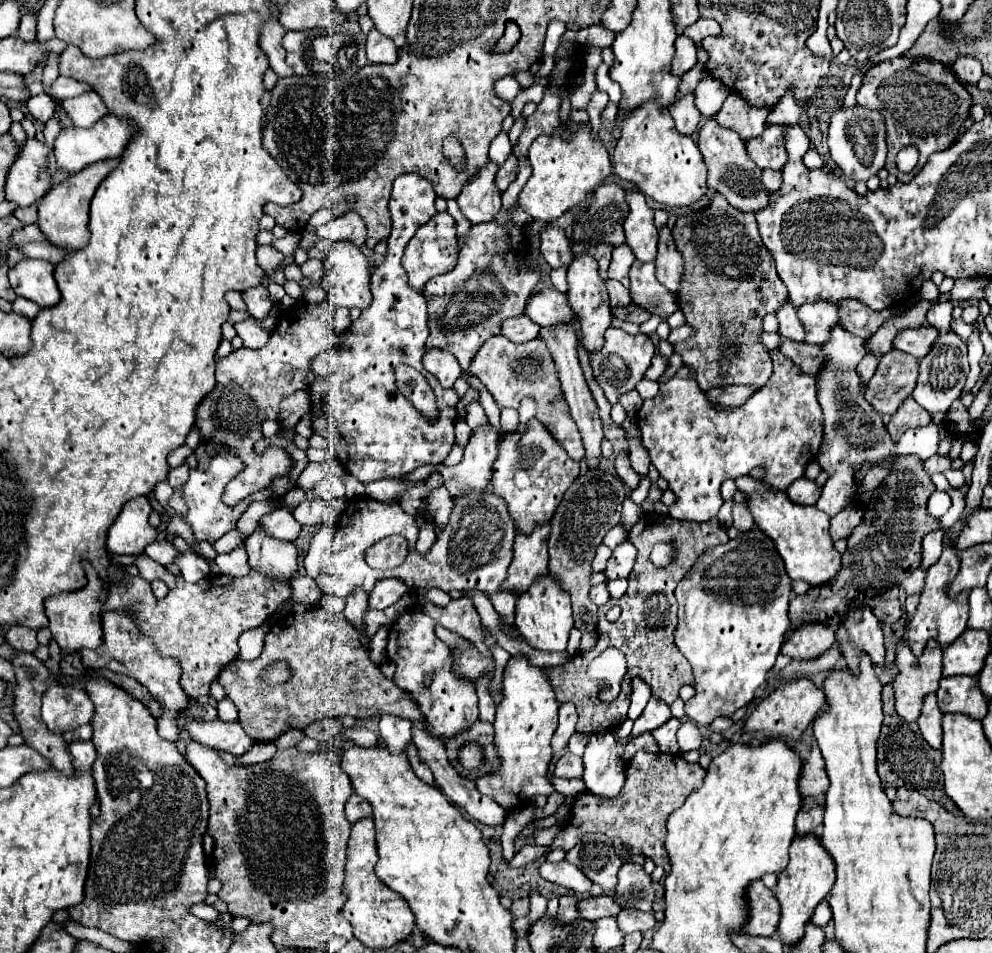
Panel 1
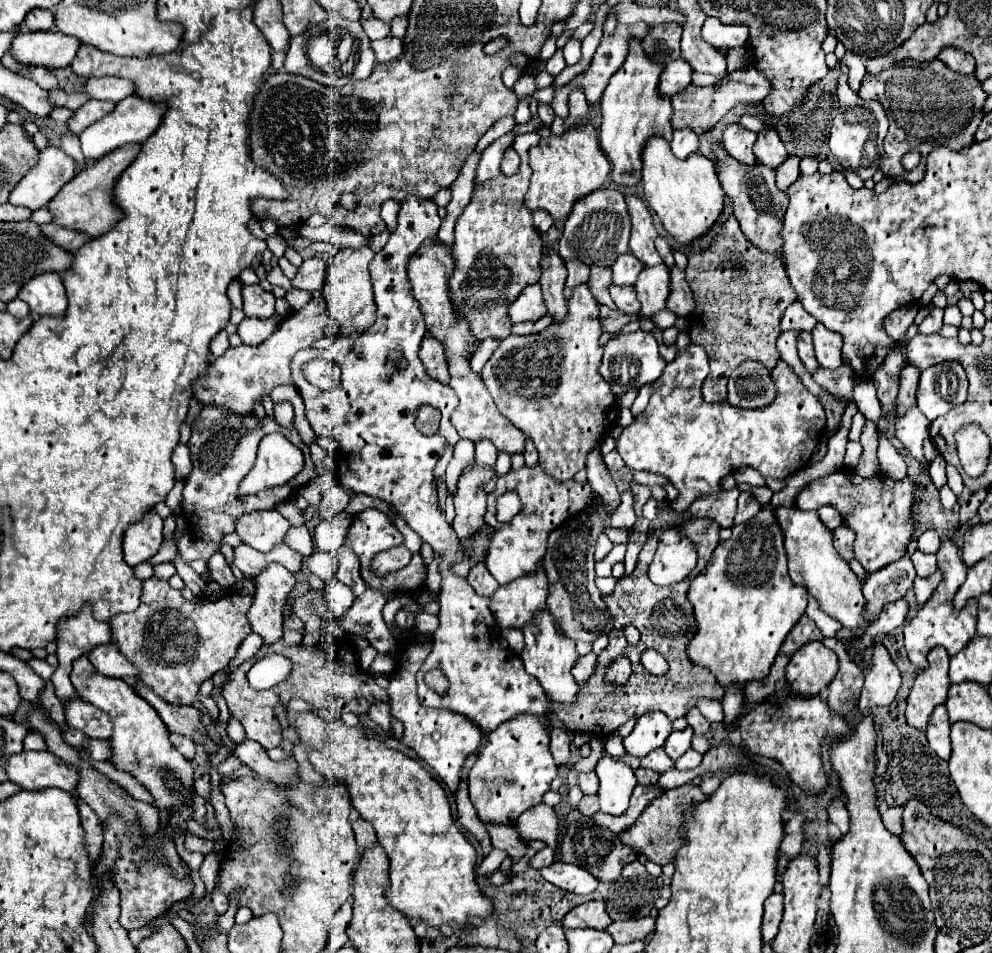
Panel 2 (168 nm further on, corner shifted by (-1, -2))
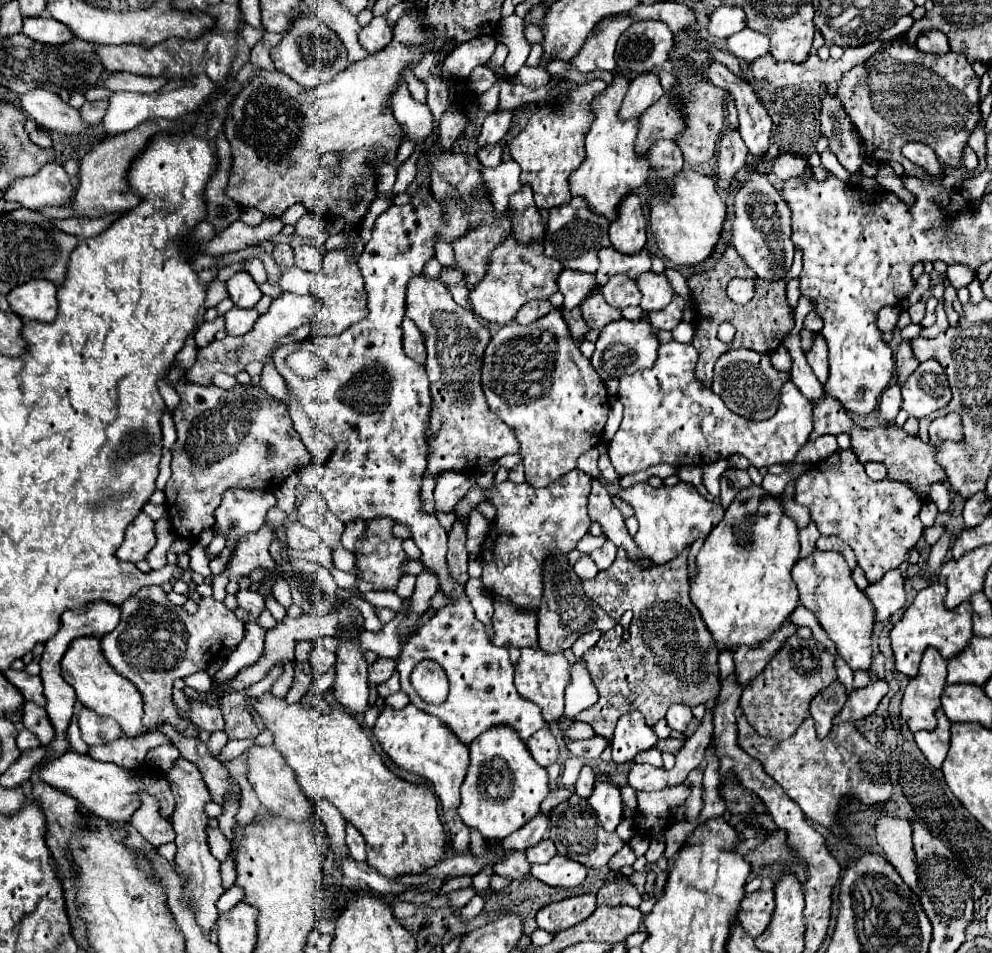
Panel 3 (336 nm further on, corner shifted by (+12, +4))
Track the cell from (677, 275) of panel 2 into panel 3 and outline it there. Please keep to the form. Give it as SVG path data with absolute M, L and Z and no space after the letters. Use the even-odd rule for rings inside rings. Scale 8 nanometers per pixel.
M675 294L669 306L665 306L663 310L657 310L657 312L649 312L647 316L649 316L651 326L661 328L661 330L673 330L683 318L683 308L685 308L685 298Z

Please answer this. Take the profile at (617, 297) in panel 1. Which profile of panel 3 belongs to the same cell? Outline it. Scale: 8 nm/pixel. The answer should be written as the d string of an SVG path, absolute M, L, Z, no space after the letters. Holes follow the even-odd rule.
M627 276L609 278L609 282L601 290L603 290L607 304L615 306L615 308L635 306L641 300L641 294L639 294L639 288L635 286L635 280L627 278Z

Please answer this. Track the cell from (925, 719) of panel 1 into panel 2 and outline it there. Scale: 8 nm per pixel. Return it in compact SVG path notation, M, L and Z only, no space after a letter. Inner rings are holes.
M938 706L932 714L932 720L928 724L926 736L928 736L928 744L930 748L944 760L950 760L950 752L952 752L952 744L950 744L950 720L948 720L948 712L944 706Z

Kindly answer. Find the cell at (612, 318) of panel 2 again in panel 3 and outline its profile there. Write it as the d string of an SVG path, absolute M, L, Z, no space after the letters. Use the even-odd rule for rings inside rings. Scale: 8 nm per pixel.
M573 308L573 310L563 310L563 316L567 318L567 324L569 324L569 328L571 328L571 336L575 338L575 342L579 342L585 334L587 334L587 322L583 320L583 316L581 316L581 310L579 308Z

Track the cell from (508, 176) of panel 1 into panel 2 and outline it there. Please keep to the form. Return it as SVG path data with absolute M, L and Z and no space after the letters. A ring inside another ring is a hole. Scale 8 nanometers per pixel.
M508 148L508 150L504 152L504 158L502 158L502 166L500 166L500 170L502 170L502 174L512 176L512 174L518 172L518 164L520 164L520 156L516 154L514 148Z

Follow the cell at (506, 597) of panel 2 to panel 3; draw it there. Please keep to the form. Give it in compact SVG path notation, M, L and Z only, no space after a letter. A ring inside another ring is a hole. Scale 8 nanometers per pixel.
M505 598L493 600L493 628L495 646L535 646L537 644L537 614L533 610L515 608Z

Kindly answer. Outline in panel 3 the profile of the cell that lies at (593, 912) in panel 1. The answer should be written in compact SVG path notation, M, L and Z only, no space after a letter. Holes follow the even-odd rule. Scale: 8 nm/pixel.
M581 894L581 896L565 898L561 902L547 904L543 910L539 910L535 920L537 926L547 932L561 932L591 916L595 908L597 908L595 894Z

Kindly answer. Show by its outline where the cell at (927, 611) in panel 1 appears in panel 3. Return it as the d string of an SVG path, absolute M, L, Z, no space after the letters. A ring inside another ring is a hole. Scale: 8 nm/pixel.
M933 582L931 586L923 588L917 594L915 602L905 610L903 618L893 626L889 636L891 636L891 646L895 652L895 666L899 672L907 676L915 676L921 654L925 652L927 646L937 648L939 654L949 660L955 654L959 654L959 650L963 650L969 638L973 636L971 634L971 604L963 602L957 608L947 610L943 606L943 596L945 596L945 586L941 586L939 582Z

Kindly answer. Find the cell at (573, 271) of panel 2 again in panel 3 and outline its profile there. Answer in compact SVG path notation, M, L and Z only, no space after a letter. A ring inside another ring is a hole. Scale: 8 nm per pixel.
M569 268L561 270L557 284L559 284L559 292L565 296L563 308L567 308L567 310L579 306L583 302L583 298L587 298L587 294L591 292L591 288L599 286L597 280L593 278L593 274L569 270Z

